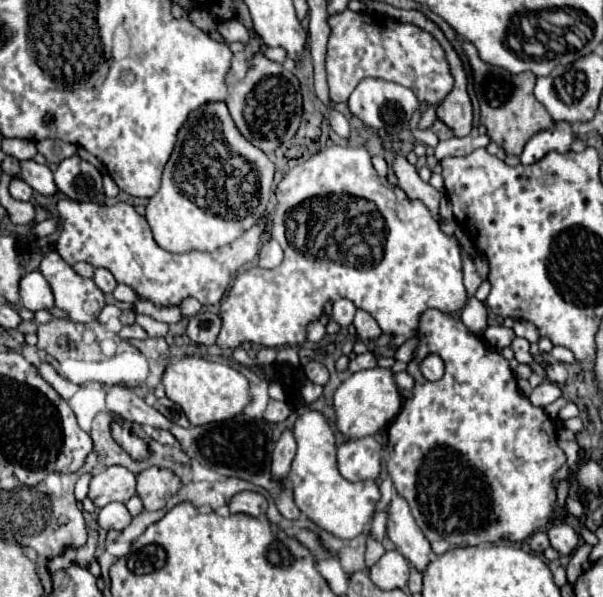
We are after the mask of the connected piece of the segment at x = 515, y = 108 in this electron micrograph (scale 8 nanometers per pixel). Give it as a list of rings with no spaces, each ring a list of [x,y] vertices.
[[[463,40],[463,50],[469,56],[471,68],[475,72],[475,90],[479,96],[481,104],[481,124],[487,128],[487,136],[505,150],[507,156],[519,156],[523,152],[525,142],[541,132],[553,126],[551,116],[547,114],[545,106],[535,98],[533,88],[535,88],[535,76],[531,72],[523,74],[509,74],[503,68],[491,66],[479,58],[477,48],[469,42]]]

